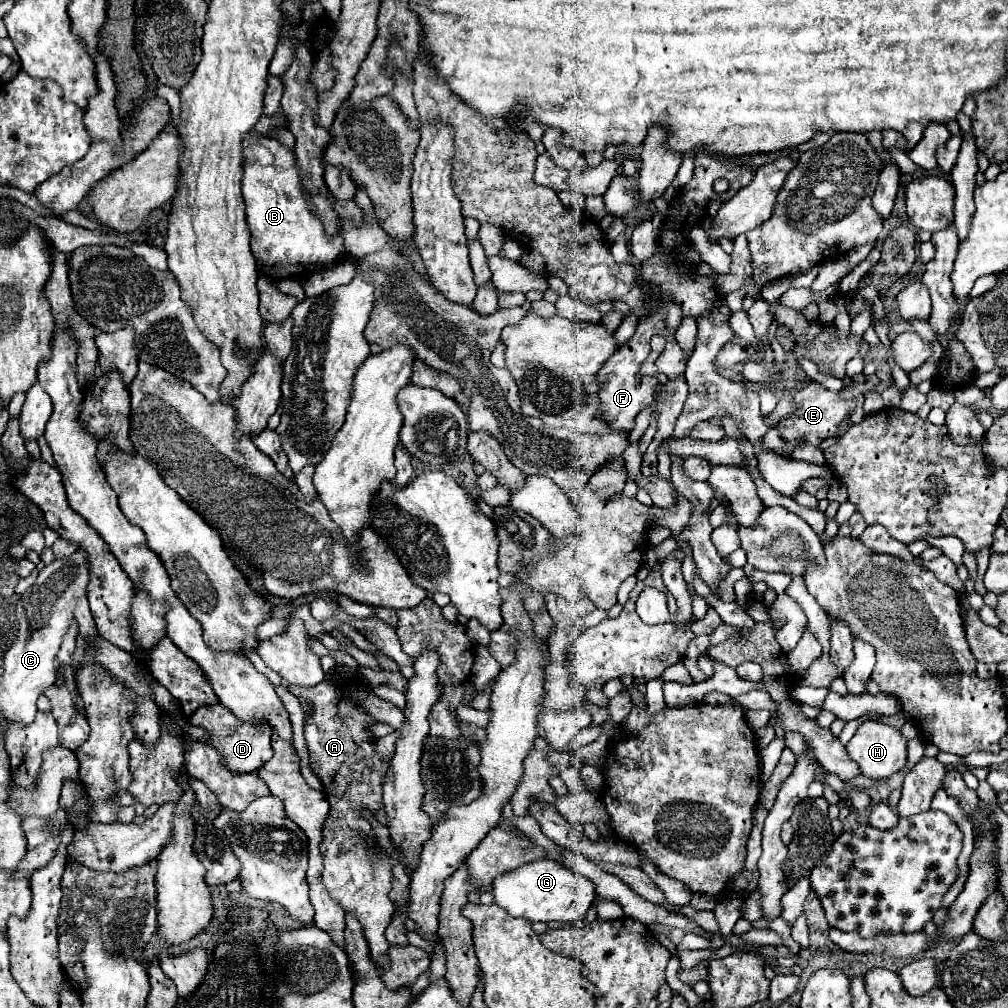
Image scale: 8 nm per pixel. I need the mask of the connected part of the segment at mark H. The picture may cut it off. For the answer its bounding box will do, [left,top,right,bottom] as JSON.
[846,720,906,780]

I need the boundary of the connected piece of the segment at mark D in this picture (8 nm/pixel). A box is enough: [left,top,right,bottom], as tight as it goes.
[192,704,272,774]

